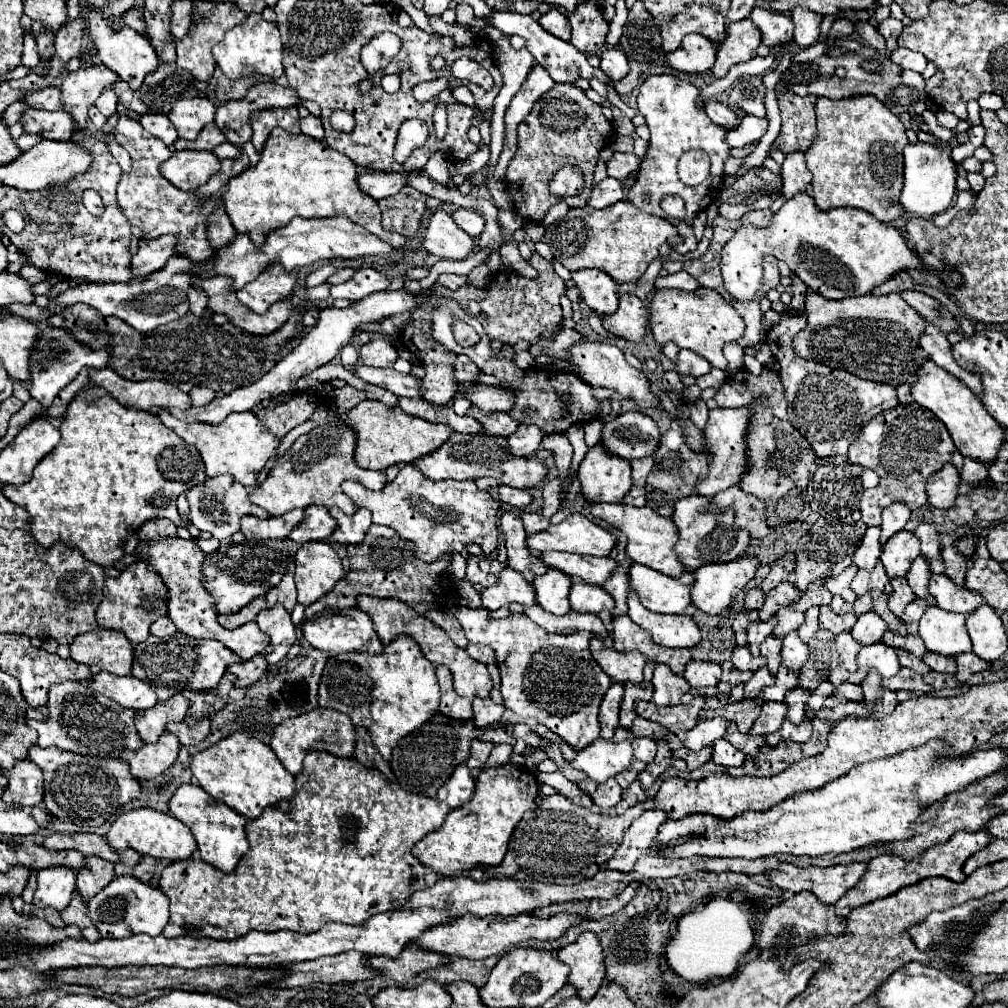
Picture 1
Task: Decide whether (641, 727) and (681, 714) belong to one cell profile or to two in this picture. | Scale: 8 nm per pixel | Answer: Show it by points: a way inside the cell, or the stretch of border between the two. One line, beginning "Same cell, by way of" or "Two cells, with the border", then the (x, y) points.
Two cells, with the border (638, 716), (647, 718), (649, 721), (654, 721), (656, 722), (656, 724), (661, 724), (664, 728), (666, 728), (666, 730), (668, 730), (668, 732)

